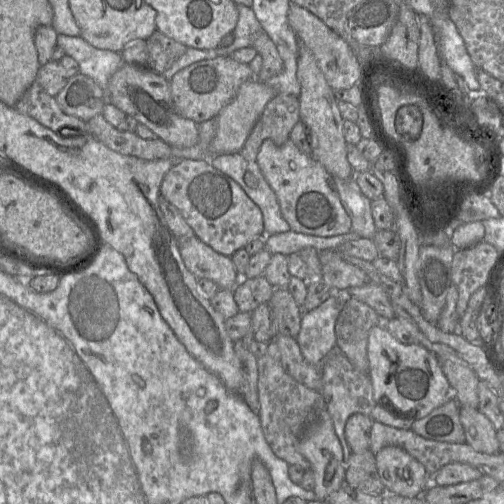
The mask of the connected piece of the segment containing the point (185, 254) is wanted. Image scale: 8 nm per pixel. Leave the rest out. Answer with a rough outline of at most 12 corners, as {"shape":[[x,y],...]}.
{"shape":[[195,235],[177,240],[186,268],[233,291],[242,277],[230,256]]}

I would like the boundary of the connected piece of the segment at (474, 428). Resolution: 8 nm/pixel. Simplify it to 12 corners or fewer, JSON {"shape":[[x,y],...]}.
{"shape":[[460,406],[466,443],[500,452],[497,430],[478,409]]}

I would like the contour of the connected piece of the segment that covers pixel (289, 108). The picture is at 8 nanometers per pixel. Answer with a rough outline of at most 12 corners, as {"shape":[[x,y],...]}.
{"shape":[[277,94],[239,153],[256,161],[264,140],[285,143],[300,121],[298,98]]}

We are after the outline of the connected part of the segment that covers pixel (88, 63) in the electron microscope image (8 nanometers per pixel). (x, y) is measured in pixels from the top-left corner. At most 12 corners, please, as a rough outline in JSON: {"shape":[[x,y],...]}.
{"shape":[[58,34],[57,45],[79,73],[105,93],[124,64],[119,52],[95,48],[81,36]]}

